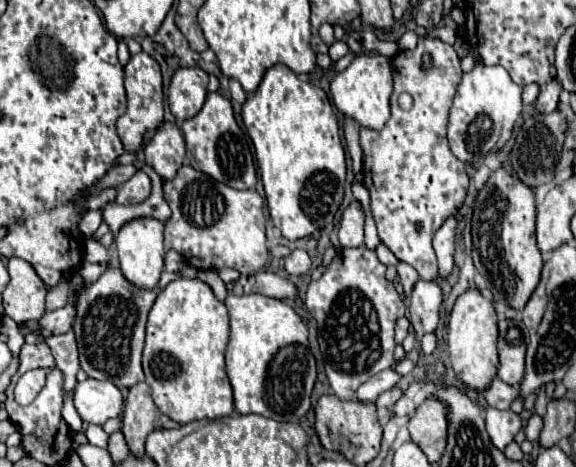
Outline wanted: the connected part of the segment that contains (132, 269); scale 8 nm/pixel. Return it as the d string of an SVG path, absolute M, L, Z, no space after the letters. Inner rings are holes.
M135 218L121 226L121 230L115 234L115 248L119 256L119 268L123 276L129 282L135 282L135 286L143 288L155 288L159 284L159 276L163 272L163 222L157 218Z

